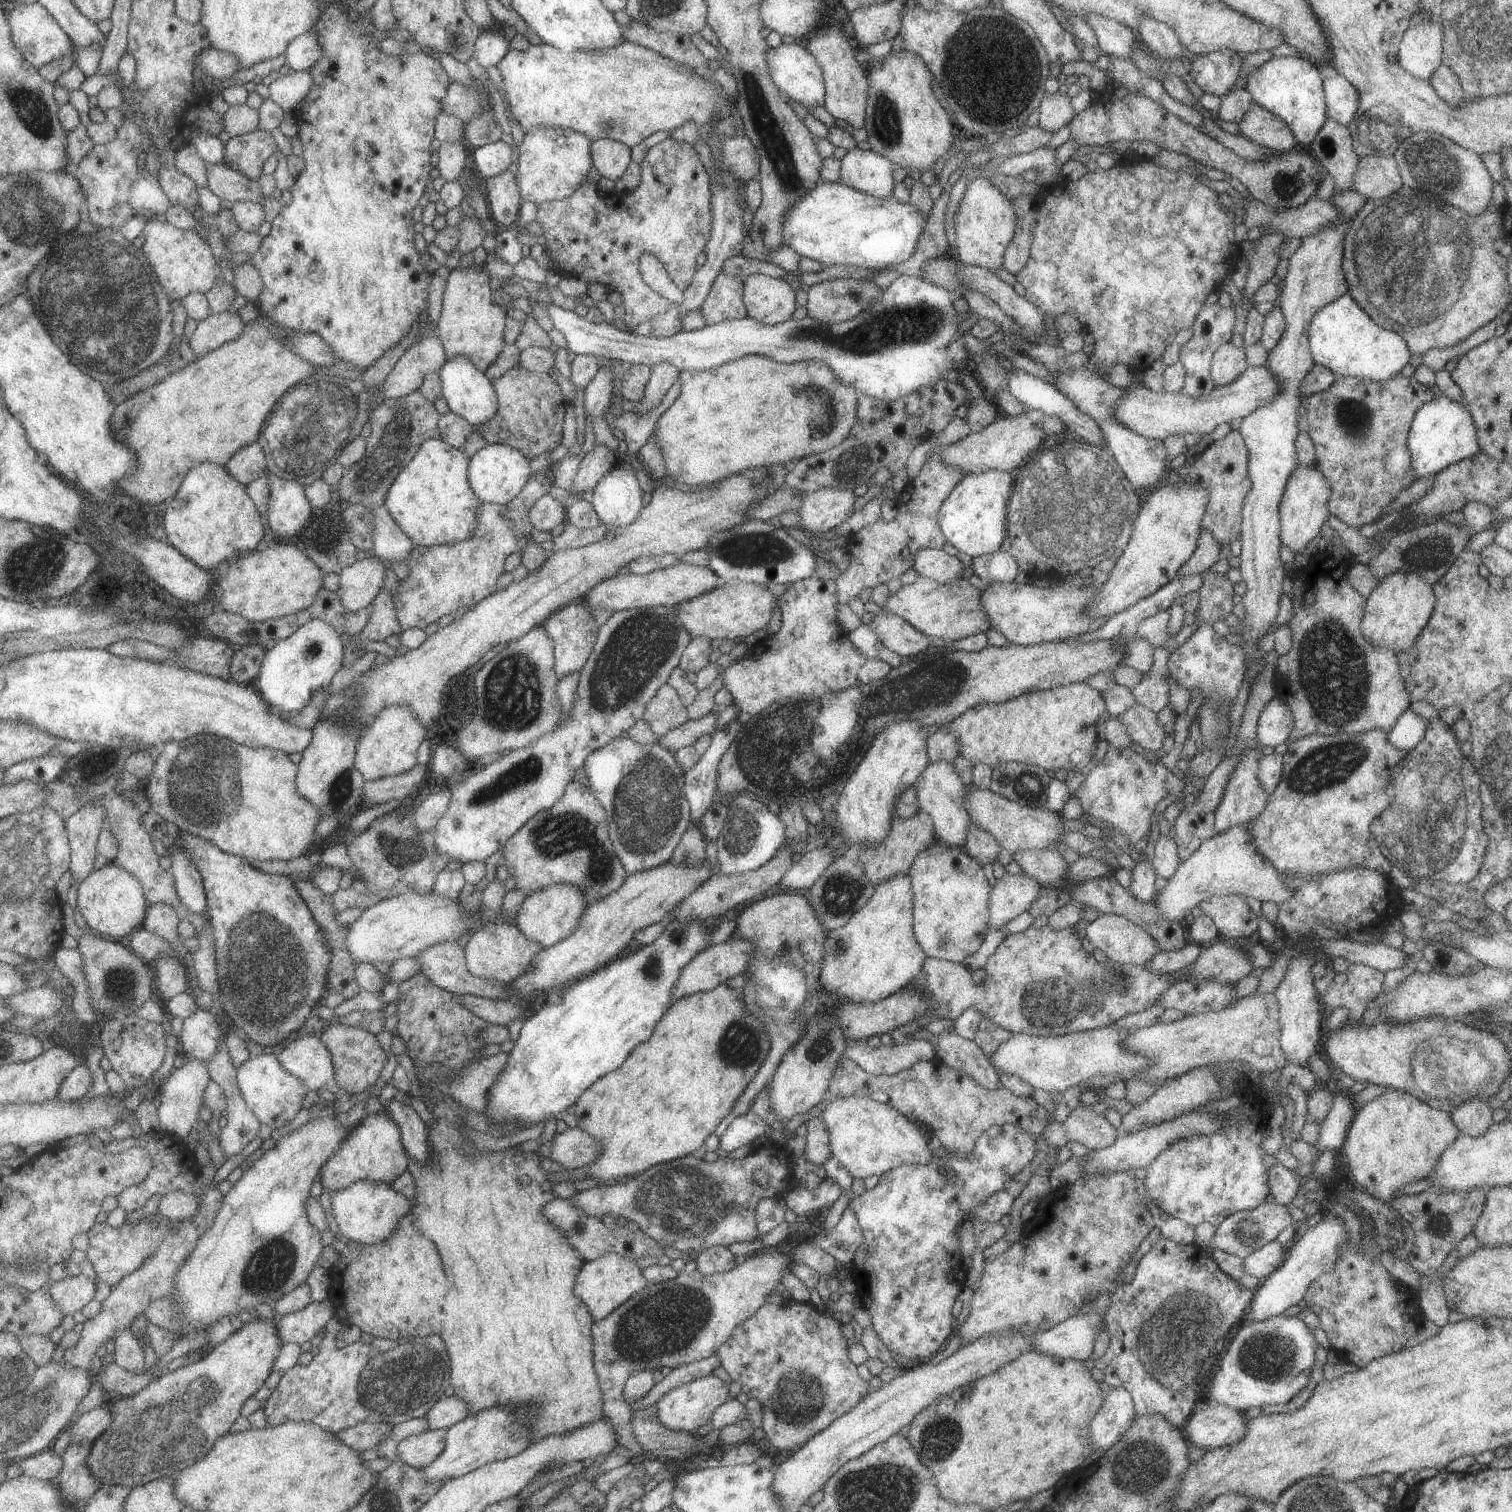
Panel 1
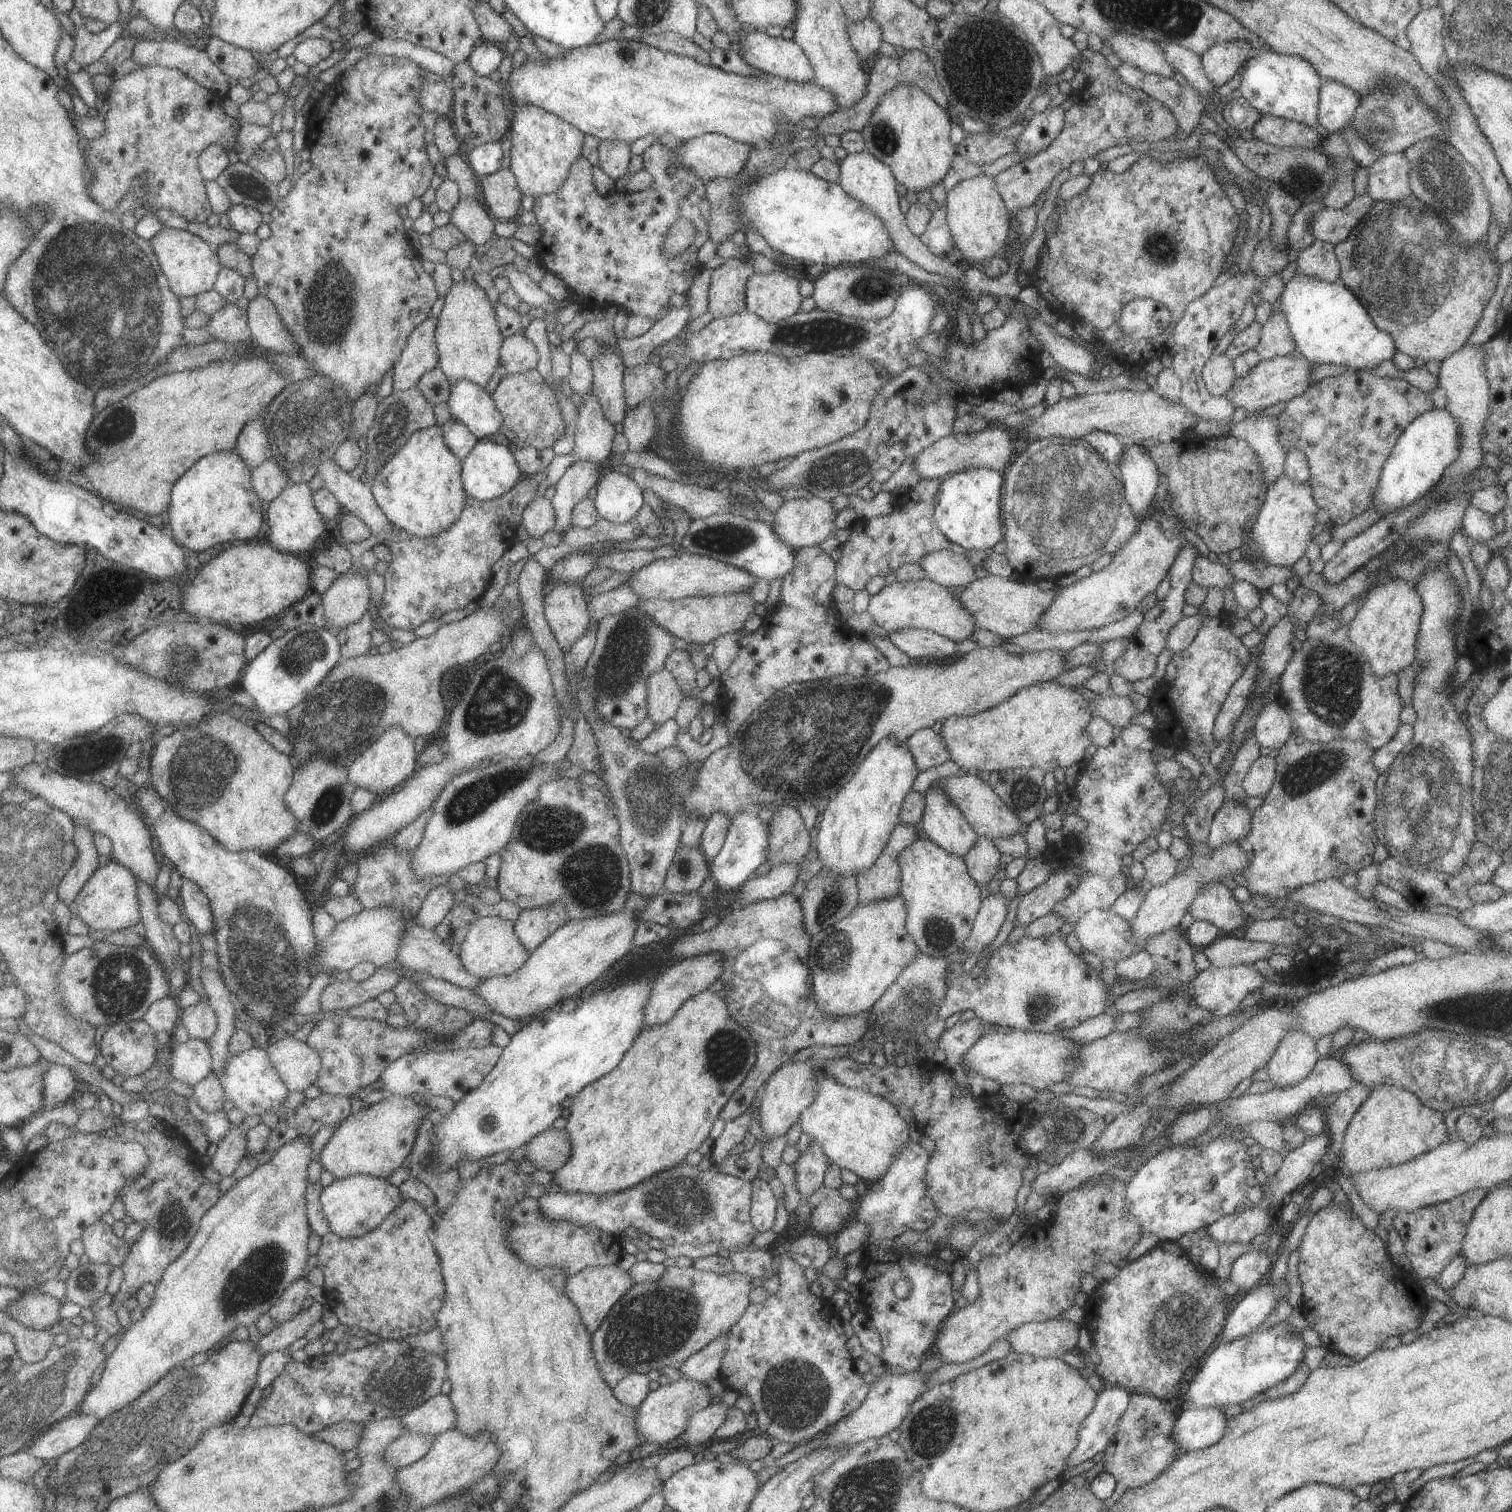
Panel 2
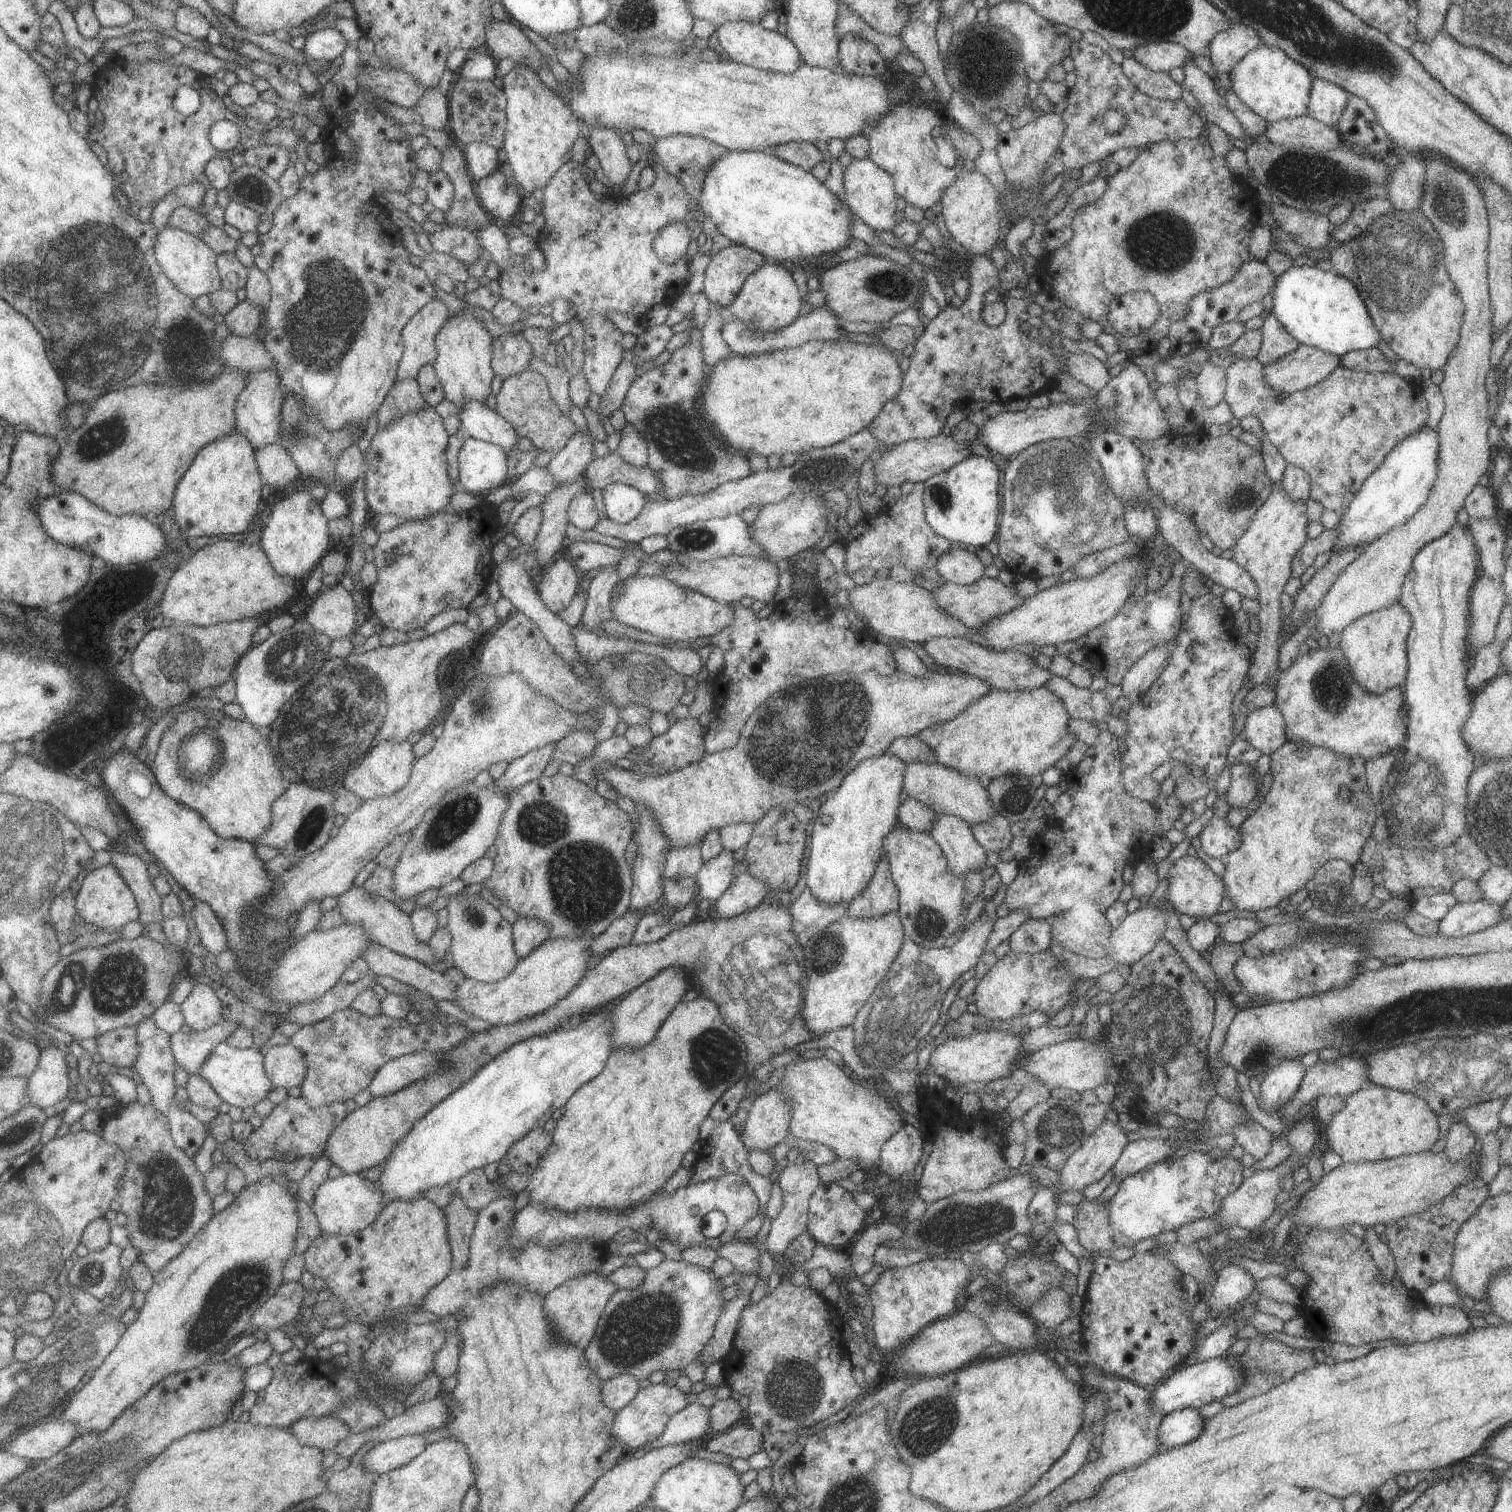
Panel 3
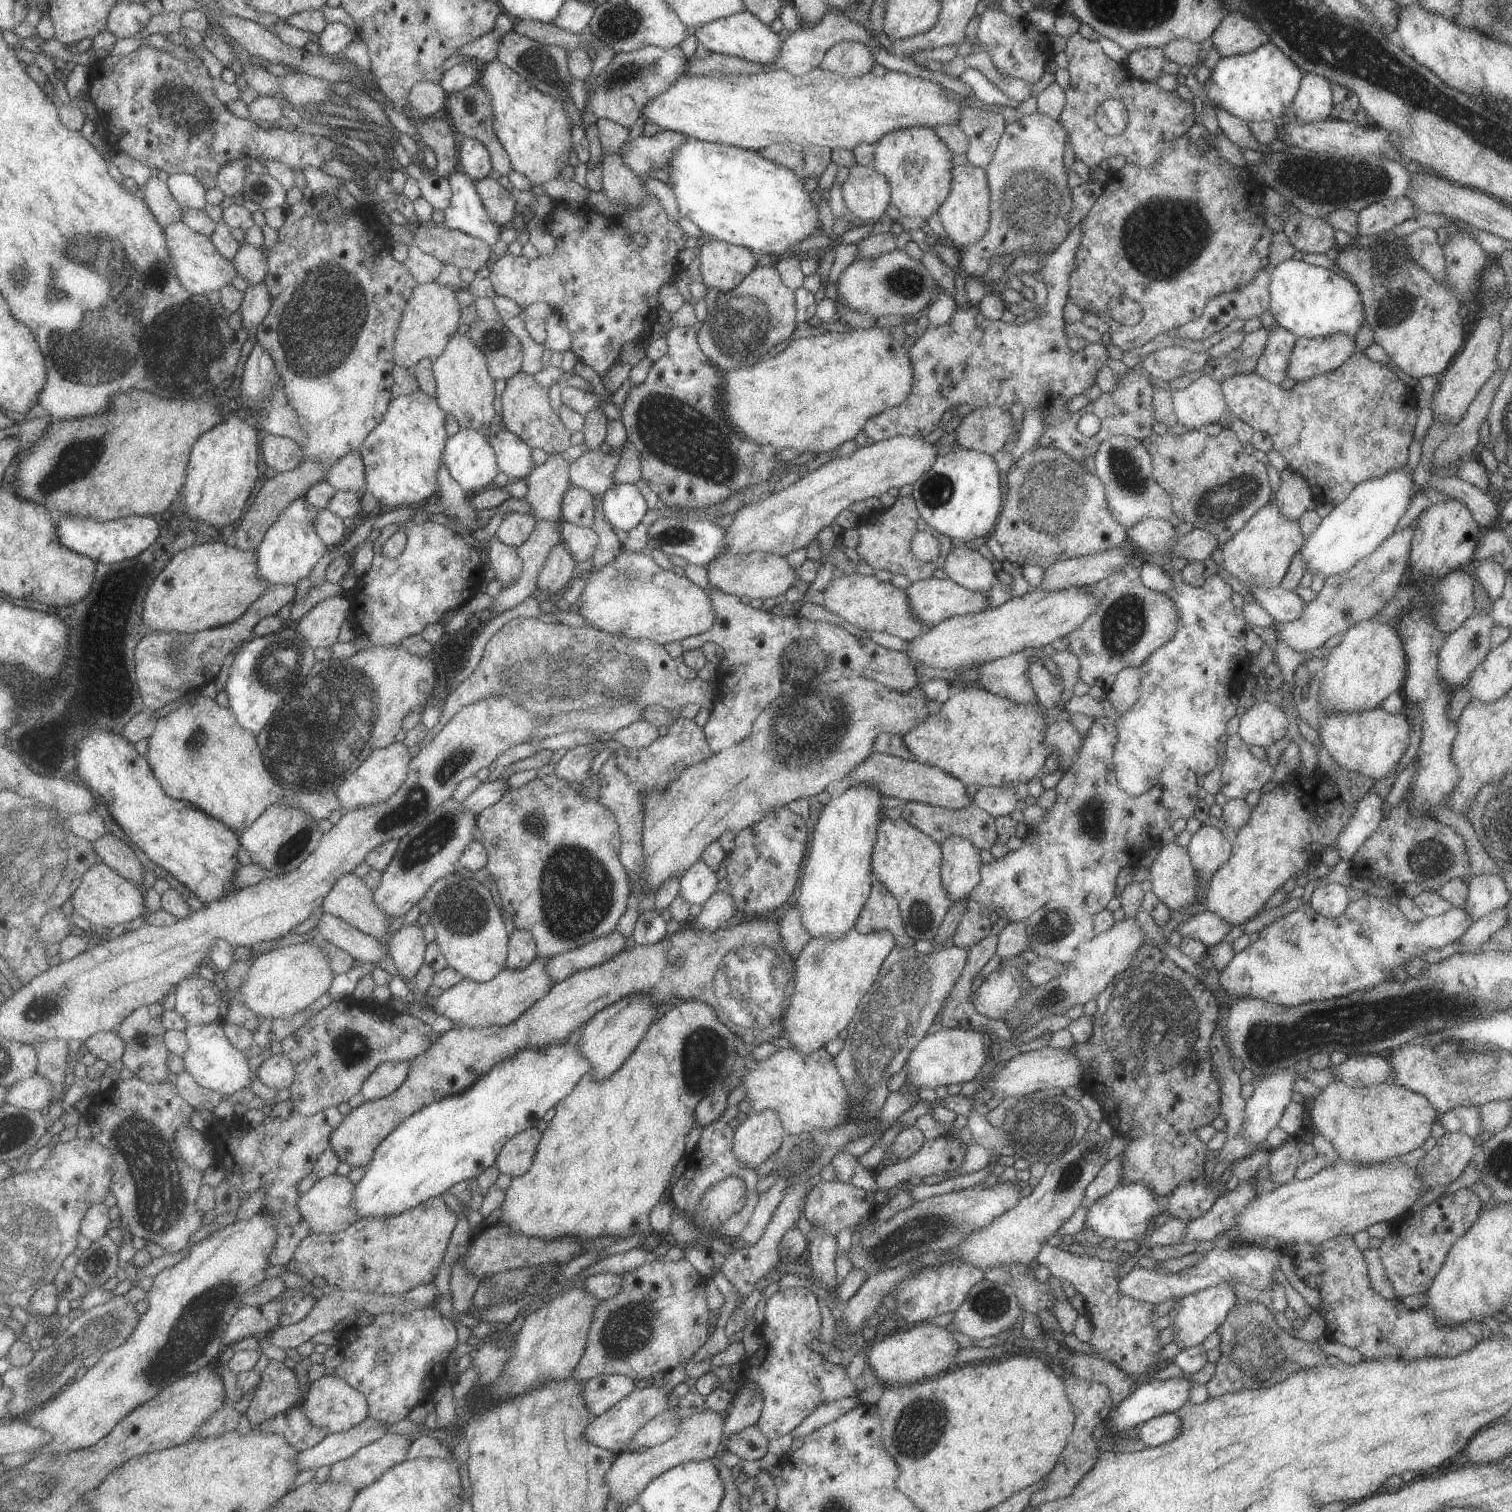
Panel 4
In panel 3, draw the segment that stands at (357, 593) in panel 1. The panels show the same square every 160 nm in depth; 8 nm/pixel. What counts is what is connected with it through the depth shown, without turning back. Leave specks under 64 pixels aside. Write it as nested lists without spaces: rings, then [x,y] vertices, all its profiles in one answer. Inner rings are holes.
[[[347,582],[325,588],[315,600],[306,619],[313,627],[332,640],[354,632],[356,606],[360,600]]]

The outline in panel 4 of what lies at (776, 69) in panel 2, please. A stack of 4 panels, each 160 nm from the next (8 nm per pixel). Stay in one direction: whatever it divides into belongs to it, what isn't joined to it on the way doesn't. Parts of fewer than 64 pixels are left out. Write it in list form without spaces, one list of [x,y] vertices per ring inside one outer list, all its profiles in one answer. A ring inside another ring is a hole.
[[[748,9],[744,12],[718,19],[711,23],[696,27],[696,38],[699,44],[706,46],[712,53],[732,55],[761,65],[772,65],[779,57],[782,43],[779,33],[771,25],[765,25]]]

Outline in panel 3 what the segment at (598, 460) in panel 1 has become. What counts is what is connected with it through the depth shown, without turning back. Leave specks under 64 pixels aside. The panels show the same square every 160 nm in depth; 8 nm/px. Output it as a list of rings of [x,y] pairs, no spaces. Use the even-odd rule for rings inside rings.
[[[578,475],[571,483],[562,483],[558,485],[552,492],[549,492],[545,496],[545,501],[541,504],[543,508],[543,521],[540,530],[538,531],[536,540],[532,545],[532,549],[536,548],[536,558],[537,567],[533,570],[539,572],[544,564],[550,563],[552,558],[556,556],[556,552],[562,548],[562,546],[567,543],[566,536],[566,526],[569,523],[568,509],[570,506],[570,501],[576,496],[581,495],[589,491],[589,484],[587,483],[587,478],[584,475]]]

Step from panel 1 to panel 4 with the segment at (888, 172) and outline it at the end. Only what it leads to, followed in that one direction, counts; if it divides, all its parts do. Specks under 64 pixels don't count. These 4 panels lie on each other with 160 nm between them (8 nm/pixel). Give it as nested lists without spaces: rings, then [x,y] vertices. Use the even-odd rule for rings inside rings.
[[[853,165],[841,187],[846,206],[864,223],[878,221],[891,202],[888,179],[873,166]]]

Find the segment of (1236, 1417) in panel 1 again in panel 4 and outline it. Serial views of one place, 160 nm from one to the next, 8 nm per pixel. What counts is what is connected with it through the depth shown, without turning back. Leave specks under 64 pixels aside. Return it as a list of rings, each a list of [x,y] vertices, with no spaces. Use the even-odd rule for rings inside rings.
[[[1166,1413],[1146,1421],[1139,1426],[1139,1439],[1148,1447],[1155,1447],[1178,1436],[1182,1430],[1182,1419],[1176,1413]]]

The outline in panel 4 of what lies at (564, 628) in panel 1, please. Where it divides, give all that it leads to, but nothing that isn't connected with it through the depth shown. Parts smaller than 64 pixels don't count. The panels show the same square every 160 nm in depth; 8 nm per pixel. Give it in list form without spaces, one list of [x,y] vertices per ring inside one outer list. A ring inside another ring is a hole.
[[[564,542],[558,543],[554,548],[551,548],[544,568],[540,571],[538,587],[553,597],[561,596],[560,590],[574,576],[576,563],[575,558],[566,548]]]

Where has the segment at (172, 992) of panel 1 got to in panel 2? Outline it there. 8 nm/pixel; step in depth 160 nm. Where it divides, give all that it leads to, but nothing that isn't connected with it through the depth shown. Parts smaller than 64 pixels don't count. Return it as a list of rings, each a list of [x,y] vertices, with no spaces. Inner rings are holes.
[[[140,881],[139,891],[143,902],[143,922],[147,929],[146,937],[150,947],[165,964],[167,972],[181,966],[188,970],[189,964],[182,958],[182,942],[176,936],[175,926],[161,919],[159,896],[151,884]]]

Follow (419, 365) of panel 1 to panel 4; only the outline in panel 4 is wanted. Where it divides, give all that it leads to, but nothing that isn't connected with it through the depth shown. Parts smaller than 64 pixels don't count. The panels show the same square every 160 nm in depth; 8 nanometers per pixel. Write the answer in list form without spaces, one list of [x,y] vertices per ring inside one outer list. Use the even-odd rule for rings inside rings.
[[[444,281],[418,284],[413,290],[413,296],[407,300],[402,320],[399,322],[395,336],[394,362],[405,369],[414,368],[422,359],[437,359],[446,350],[446,345],[451,336],[458,330],[460,323],[461,307],[456,299],[456,286]]]

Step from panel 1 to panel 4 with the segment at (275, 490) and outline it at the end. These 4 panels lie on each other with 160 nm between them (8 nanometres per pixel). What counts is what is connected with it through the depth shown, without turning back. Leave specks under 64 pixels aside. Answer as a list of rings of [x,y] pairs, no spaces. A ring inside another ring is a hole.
[[[305,497],[293,500],[282,512],[278,522],[270,528],[258,552],[261,574],[274,585],[296,585],[310,574],[318,560],[326,554],[324,541],[317,533],[315,522],[318,509]]]

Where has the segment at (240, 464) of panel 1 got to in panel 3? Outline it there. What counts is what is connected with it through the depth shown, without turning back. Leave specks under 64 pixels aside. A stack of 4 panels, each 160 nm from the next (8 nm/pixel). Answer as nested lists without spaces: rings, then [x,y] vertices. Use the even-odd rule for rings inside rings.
[[[256,371],[248,374],[248,376],[251,378],[251,383],[242,393],[238,404],[238,432],[246,435],[257,450],[260,450],[282,440],[283,408],[287,392],[284,390],[283,378],[280,376],[280,372]]]

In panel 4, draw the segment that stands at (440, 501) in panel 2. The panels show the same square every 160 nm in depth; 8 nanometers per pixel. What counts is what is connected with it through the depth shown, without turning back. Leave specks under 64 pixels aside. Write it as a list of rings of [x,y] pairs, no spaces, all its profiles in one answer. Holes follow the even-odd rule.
[[[418,390],[399,396],[391,401],[388,410],[374,430],[368,434],[358,450],[363,458],[367,491],[387,509],[412,507],[413,505],[432,505],[438,486],[437,472],[443,458],[449,434],[446,430],[447,414],[440,408],[436,397]]]

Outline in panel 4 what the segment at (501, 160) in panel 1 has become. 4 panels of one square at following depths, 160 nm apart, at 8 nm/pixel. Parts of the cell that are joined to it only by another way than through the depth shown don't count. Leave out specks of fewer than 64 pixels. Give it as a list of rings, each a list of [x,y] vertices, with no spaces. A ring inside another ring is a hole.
[[[465,137],[459,151],[460,170],[474,182],[486,178],[493,169],[491,156],[483,142],[473,137]]]

